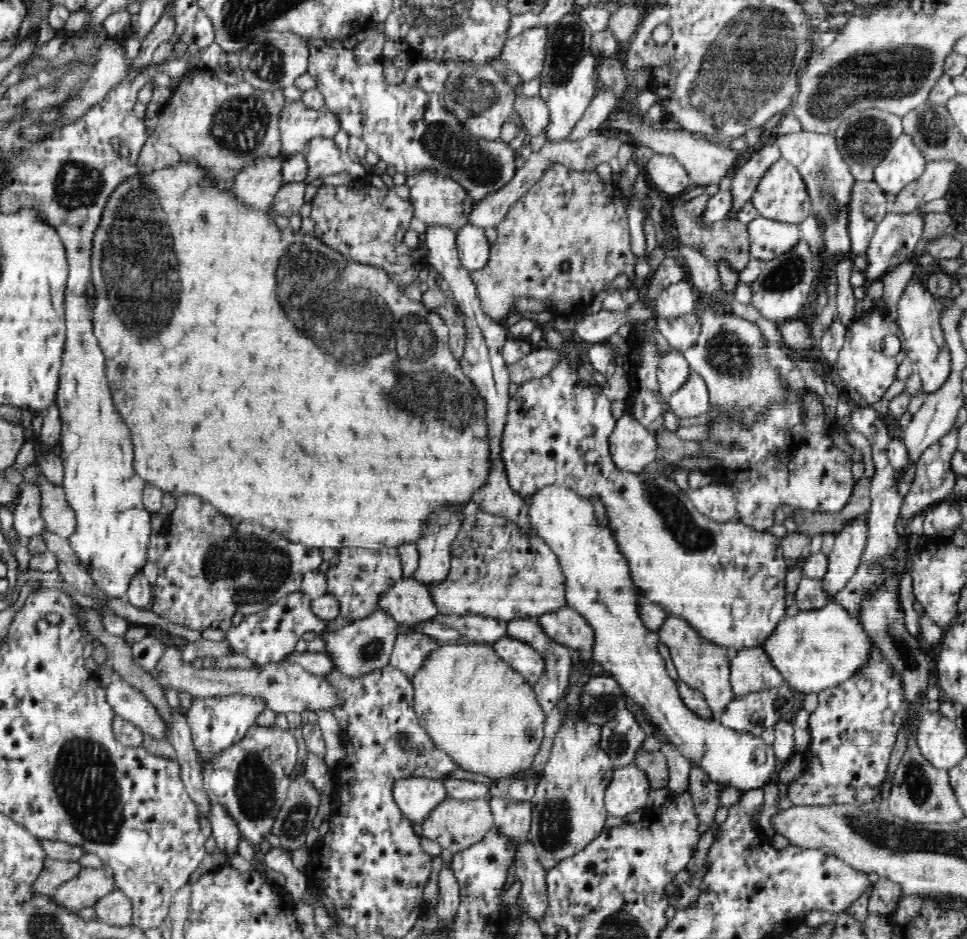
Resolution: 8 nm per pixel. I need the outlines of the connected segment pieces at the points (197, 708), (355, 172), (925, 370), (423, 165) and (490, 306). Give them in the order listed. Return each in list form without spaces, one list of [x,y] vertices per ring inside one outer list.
[[[244,694],[192,698],[190,708],[183,711],[191,732],[194,751],[198,755],[198,765],[200,765],[201,774],[204,775],[204,770],[211,761],[214,761],[222,752],[228,751],[234,744],[238,744],[248,734],[248,730],[257,724],[259,714],[268,710],[268,703],[258,696]]]
[[[313,138],[302,154],[304,154],[306,165],[308,165],[306,184],[312,182],[312,180],[324,179],[338,173],[348,173],[354,179],[365,178],[368,175],[364,166],[354,164],[348,154],[346,156],[341,154],[332,139]]]
[[[916,270],[912,279],[898,298],[896,316],[902,332],[902,342],[909,360],[916,364],[926,393],[939,389],[950,372],[950,351],[939,323],[939,305],[934,302],[932,293],[927,288],[924,277]]]
[[[316,37],[304,38],[308,45],[307,72],[314,78],[317,89],[322,93],[324,107],[336,116],[340,123],[339,128],[349,135],[362,138],[367,145],[367,151],[380,156],[380,160],[388,166],[394,167],[397,173],[412,174],[420,170],[440,170],[447,176],[452,176],[468,189],[473,204],[493,190],[502,188],[512,180],[516,173],[515,154],[509,144],[501,140],[486,143],[470,137],[464,131],[460,121],[441,106],[440,94],[437,92],[424,92],[419,88],[408,86],[405,82],[398,86],[390,86],[383,79],[383,65],[376,62],[374,65],[360,65],[356,62],[353,49],[345,48],[340,39],[321,39]]]
[[[552,162],[544,174],[537,180],[524,194],[520,196],[517,202],[514,202],[510,206],[510,210],[506,213],[504,220],[497,226],[497,239],[493,242],[489,250],[488,264],[482,268],[482,271],[470,271],[470,279],[475,284],[477,299],[480,300],[480,304],[484,314],[489,316],[495,322],[501,319],[503,316],[507,317],[512,310],[513,300],[516,297],[534,297],[544,301],[548,309],[550,309],[555,315],[568,314],[576,315],[577,313],[583,314],[590,307],[594,298],[600,294],[601,291],[608,291],[612,284],[612,280],[621,274],[628,276],[630,286],[632,286],[636,279],[635,265],[637,260],[633,257],[631,251],[631,234],[629,231],[629,219],[627,216],[627,208],[623,204],[623,192],[620,186],[612,179],[601,180],[596,171],[579,172],[567,168],[560,162]]]

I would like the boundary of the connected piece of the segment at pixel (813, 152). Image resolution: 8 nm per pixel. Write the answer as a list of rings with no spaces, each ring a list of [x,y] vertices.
[[[788,132],[788,134],[776,134],[773,142],[779,147],[782,158],[788,160],[807,183],[808,194],[813,203],[812,212],[823,220],[822,227],[826,239],[824,258],[837,256],[851,258],[851,242],[847,229],[848,204],[855,179],[838,149],[834,134]]]

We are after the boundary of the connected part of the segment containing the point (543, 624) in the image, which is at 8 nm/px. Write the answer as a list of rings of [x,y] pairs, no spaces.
[[[566,606],[554,613],[546,613],[538,618],[538,625],[551,640],[570,650],[584,648],[588,652],[594,644],[594,633],[582,616]]]

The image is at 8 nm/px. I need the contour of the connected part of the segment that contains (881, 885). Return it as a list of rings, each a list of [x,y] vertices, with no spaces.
[[[880,877],[872,884],[872,894],[868,898],[869,914],[890,922],[891,917],[898,910],[898,904],[901,903],[903,896],[901,887],[886,877]]]

